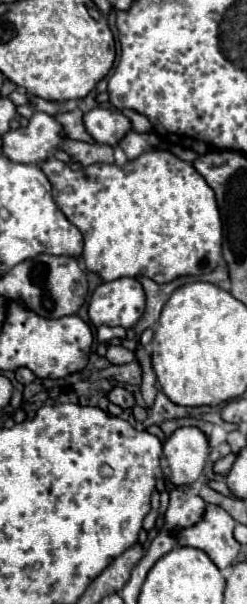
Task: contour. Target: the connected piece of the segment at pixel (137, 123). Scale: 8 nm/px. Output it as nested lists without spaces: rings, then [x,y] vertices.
[[[123,109],[121,113],[123,113],[125,117],[129,117],[131,127],[133,127],[137,133],[149,133],[149,121],[147,121],[143,115],[139,115],[139,113],[131,111],[131,109]]]

